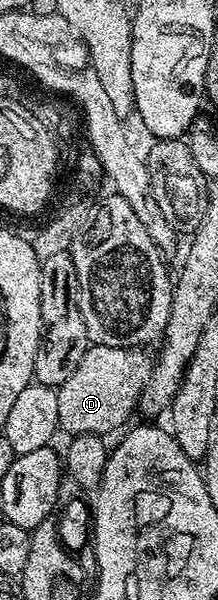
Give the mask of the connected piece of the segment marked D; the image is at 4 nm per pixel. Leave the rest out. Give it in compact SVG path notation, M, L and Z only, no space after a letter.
M90 345L89 350L79 360L79 368L67 376L63 385L56 387L57 399L59 400L59 427L66 430L66 435L75 434L99 434L109 436L112 430L117 430L129 417L133 410L138 409L141 401L141 393L147 384L150 372L153 371L153 362L145 355L146 351L141 348L111 348L110 346Z

